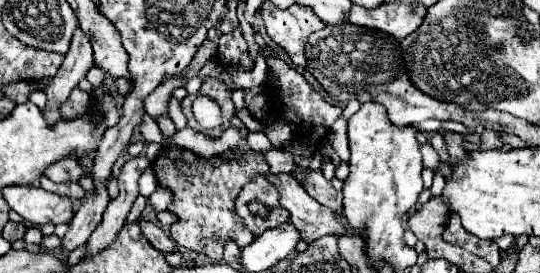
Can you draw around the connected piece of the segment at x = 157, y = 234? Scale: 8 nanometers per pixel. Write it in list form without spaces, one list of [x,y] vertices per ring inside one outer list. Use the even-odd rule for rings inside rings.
[[[141,218],[141,222],[139,222],[139,226],[141,226],[141,230],[143,230],[143,234],[145,234],[145,238],[157,248],[157,250],[161,250],[161,252],[173,252],[173,250],[177,250],[177,246],[175,246],[175,242],[171,242],[169,238],[167,238],[167,234],[163,232],[163,228],[159,228],[157,224],[153,224],[153,222],[149,222],[147,218]]]

